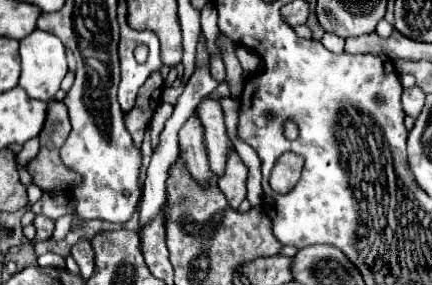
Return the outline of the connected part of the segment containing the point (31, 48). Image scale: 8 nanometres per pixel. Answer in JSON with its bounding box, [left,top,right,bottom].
[19,29,67,101]

